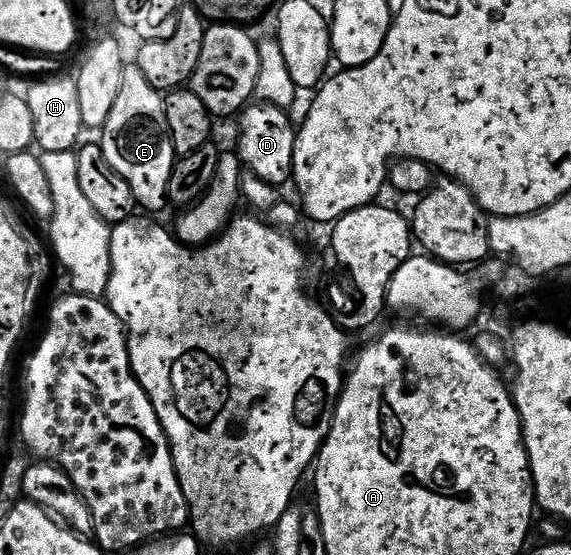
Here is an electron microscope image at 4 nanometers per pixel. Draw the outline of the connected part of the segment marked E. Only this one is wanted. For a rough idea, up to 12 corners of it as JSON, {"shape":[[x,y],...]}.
{"shape":[[126,66],[99,135],[142,212],[167,207],[165,95]]}

